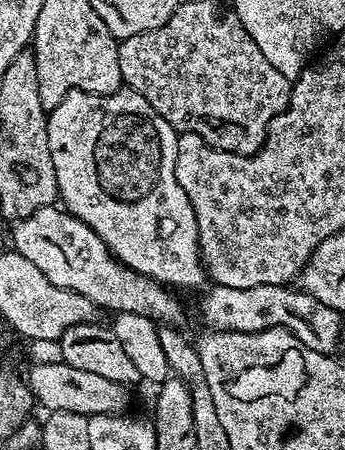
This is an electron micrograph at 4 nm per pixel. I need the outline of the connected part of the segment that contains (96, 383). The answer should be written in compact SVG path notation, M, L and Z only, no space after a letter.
M64 361L58 363L38 363L26 374L26 381L35 401L45 406L48 412L78 412L79 414L124 414L128 406L129 387L114 380L106 380L94 372L82 368L70 368Z

